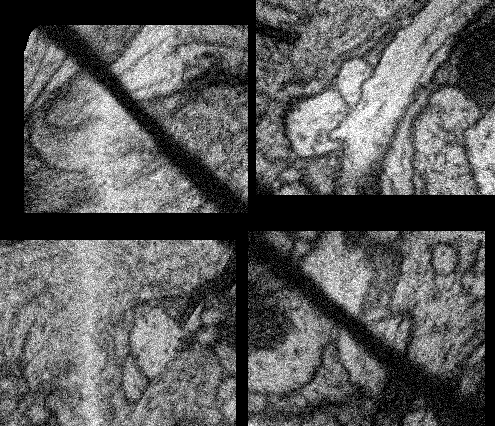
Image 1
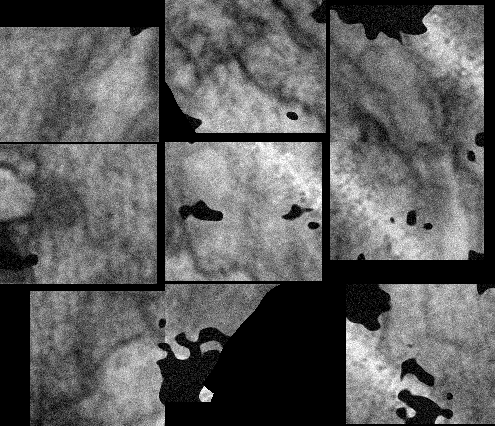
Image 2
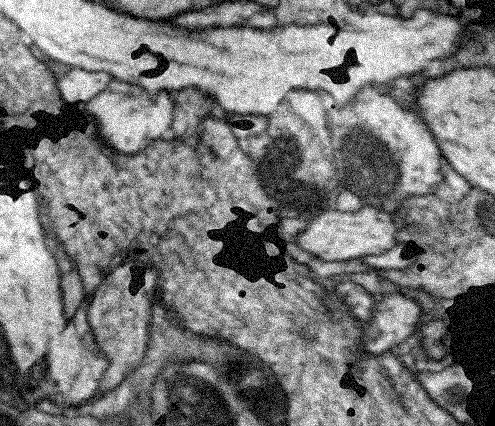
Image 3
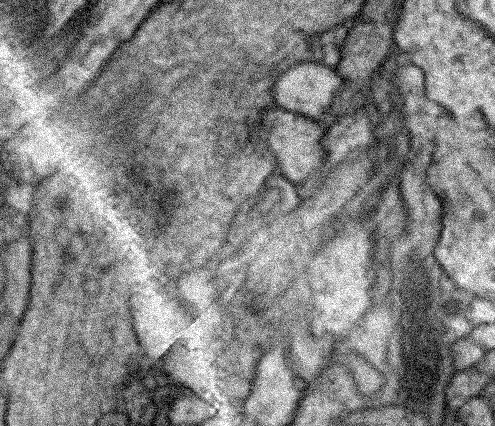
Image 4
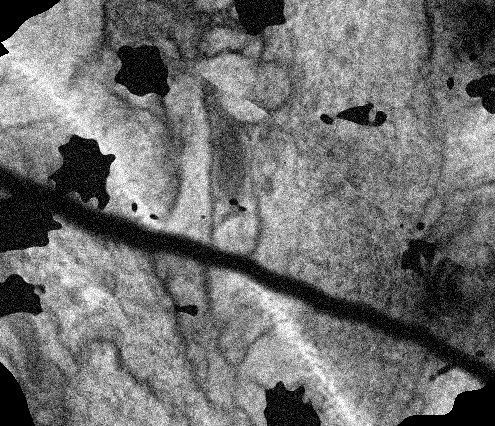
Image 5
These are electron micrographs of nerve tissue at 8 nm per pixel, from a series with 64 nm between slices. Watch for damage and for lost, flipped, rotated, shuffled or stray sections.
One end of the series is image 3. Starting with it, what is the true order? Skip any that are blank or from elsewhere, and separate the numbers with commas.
3, 1, 2, 5, 4

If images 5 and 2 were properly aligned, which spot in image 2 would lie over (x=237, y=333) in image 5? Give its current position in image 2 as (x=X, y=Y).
(x=344, y=48)

